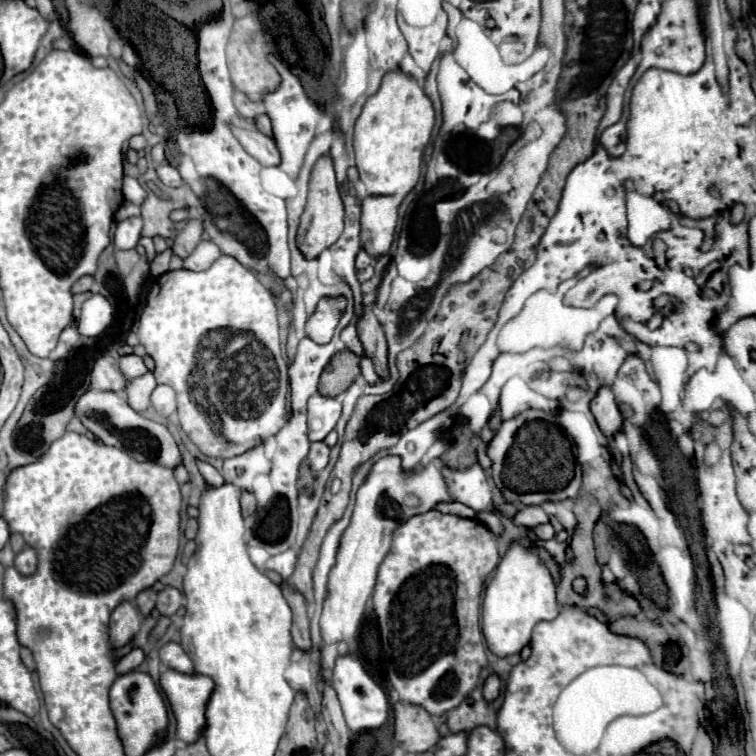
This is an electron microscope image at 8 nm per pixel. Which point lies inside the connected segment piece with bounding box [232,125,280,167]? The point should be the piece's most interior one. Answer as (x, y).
(257, 144)

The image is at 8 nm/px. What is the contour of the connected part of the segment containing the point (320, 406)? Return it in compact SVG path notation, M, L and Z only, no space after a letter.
M320 393L308 399L308 439L324 441L326 435L336 427L336 421L342 413L338 399L322 397Z

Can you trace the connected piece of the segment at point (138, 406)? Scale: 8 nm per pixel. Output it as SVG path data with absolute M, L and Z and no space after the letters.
M148 371L146 375L130 381L126 385L126 397L128 397L128 405L134 409L134 411L144 411L146 407L150 407L150 395L156 387L156 379L154 375Z

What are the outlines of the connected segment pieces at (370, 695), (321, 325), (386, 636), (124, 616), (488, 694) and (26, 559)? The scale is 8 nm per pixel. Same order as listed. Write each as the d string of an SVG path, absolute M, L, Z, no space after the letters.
M344 655L344 657L336 659L334 673L332 673L332 687L338 693L338 701L342 705L344 719L346 719L346 725L352 735L356 735L360 731L378 729L386 721L386 717L388 717L386 693L370 675L366 675L364 667L360 665L360 661L356 657Z
M322 297L314 313L310 313L304 323L304 335L316 341L318 345L330 343L344 311L346 311L346 297Z
M428 511L422 515L416 515L396 527L392 535L392 547L388 555L384 557L380 569L378 569L378 581L376 581L376 593L374 593L374 613L378 617L378 627L380 627L380 641L382 641L382 651L386 657L386 671L388 671L388 681L396 689L402 701L414 703L424 707L430 715L444 715L446 711L458 707L470 691L476 687L480 679L480 671L486 665L486 645L484 645L484 635L480 629L480 605L482 605L482 591L484 591L484 581L486 577L496 569L496 563L500 561L498 547L496 547L496 537L492 531L488 531L480 521L476 519L460 519L456 515L442 515L440 511Z
M124 601L122 605L118 605L110 617L110 631L108 631L110 645L114 649L128 645L132 637L138 633L140 623L142 623L142 617L136 611L134 603Z
M490 675L484 683L484 699L492 703L500 695L500 679L496 675Z
M26 547L14 557L14 567L20 575L32 575L36 571L36 551L32 547Z

